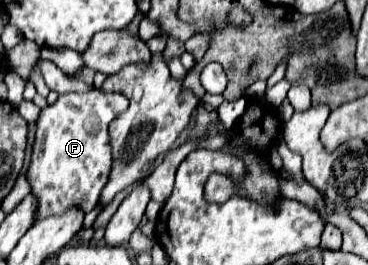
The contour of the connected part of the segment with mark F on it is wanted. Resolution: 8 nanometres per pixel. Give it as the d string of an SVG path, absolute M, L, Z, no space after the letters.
M101 90L67 92L61 94L55 104L41 110L33 158L27 172L33 196L39 200L37 218L63 214L73 204L79 204L85 212L91 212L97 206L113 162L107 128L123 110L127 110L127 98L123 94L109 94Z

